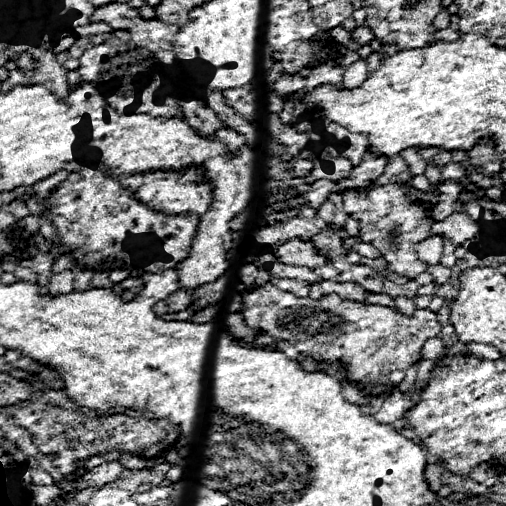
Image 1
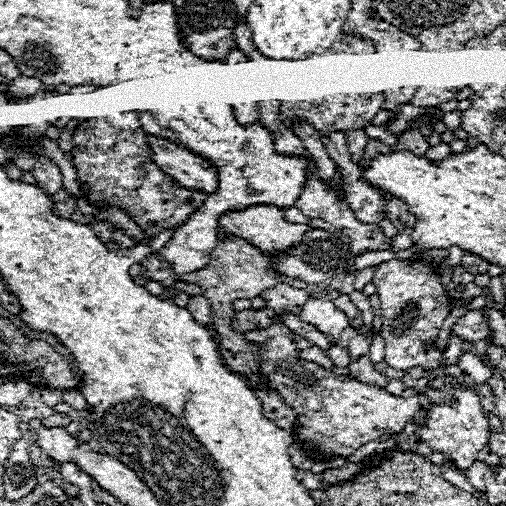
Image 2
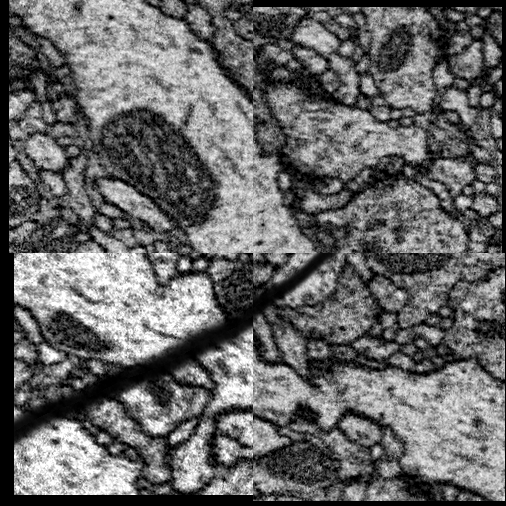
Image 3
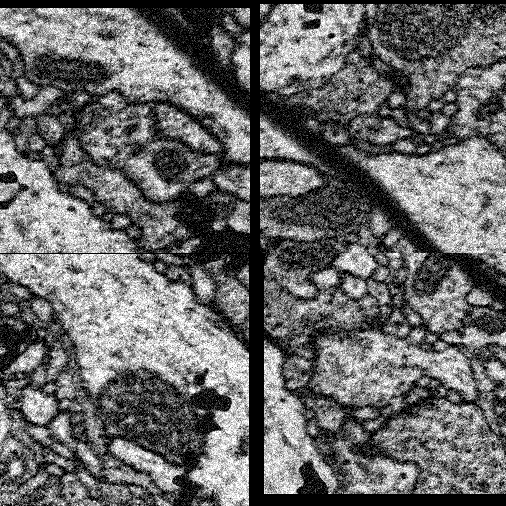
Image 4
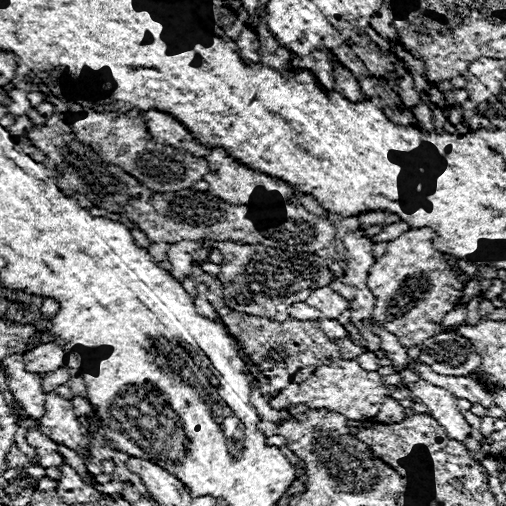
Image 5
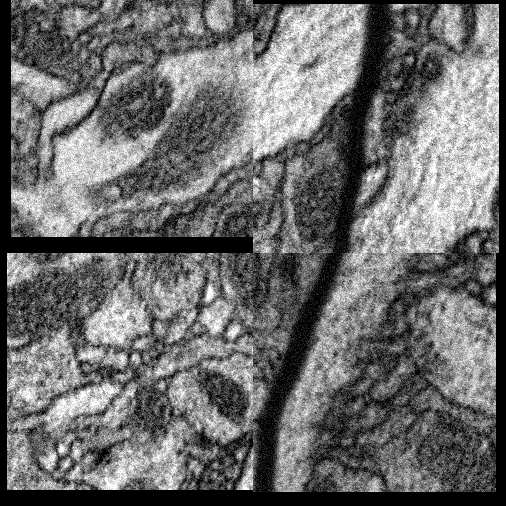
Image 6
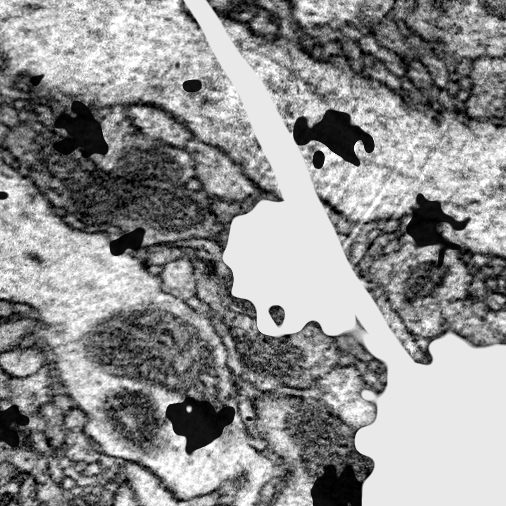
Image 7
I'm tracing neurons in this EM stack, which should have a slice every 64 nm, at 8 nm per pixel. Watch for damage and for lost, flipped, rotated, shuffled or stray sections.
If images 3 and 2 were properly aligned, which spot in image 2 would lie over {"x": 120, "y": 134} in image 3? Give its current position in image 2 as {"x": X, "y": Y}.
{"x": 121, "y": 419}

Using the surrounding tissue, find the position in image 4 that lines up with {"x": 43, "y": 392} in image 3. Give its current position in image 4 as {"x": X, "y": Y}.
{"x": 20, "y": 123}

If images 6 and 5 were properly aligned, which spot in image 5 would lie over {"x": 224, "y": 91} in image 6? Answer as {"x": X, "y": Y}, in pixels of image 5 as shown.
{"x": 119, "y": 333}

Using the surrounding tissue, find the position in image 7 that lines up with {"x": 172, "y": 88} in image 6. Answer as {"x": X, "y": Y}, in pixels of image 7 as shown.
{"x": 107, "y": 389}

